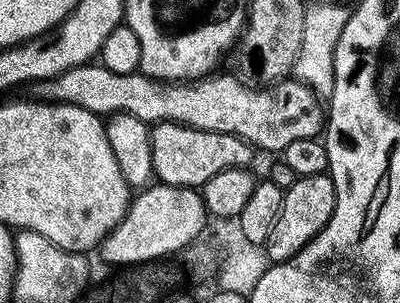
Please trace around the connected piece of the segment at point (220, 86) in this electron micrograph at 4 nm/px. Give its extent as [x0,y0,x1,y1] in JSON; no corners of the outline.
[30,63,326,155]

